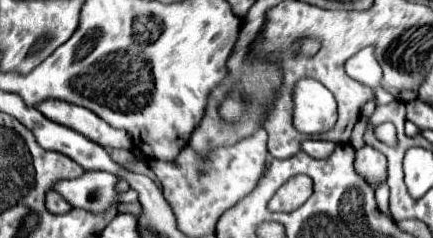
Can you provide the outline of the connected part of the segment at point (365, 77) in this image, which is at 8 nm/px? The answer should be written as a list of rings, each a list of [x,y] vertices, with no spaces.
[[[365,48],[365,50],[361,50],[359,54],[355,54],[353,58],[349,58],[349,60],[347,60],[347,74],[349,74],[353,80],[369,86],[369,88],[373,90],[373,94],[375,94],[377,104],[389,104],[389,102],[395,100],[395,98],[381,86],[381,76],[383,76],[383,74],[381,74],[379,62],[377,62],[375,56],[373,56],[373,48]]]

